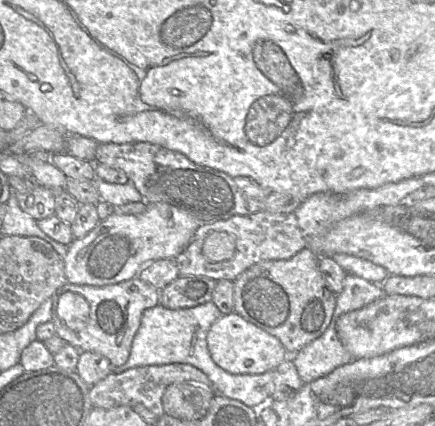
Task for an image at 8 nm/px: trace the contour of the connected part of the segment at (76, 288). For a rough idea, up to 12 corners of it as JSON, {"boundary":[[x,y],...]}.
{"boundary":[[137,277],[66,282],[51,322],[119,367],[159,292]]}

